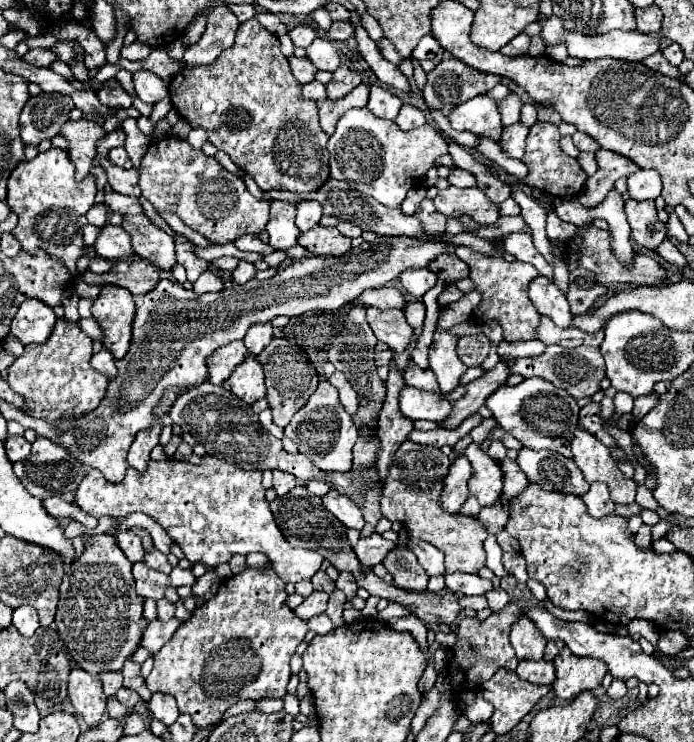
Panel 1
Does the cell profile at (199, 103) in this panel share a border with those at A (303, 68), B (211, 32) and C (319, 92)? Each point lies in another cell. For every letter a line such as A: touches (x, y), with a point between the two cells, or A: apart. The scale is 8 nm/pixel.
A: touches (291, 72)
B: touches (217, 57)
C: touches (305, 97)

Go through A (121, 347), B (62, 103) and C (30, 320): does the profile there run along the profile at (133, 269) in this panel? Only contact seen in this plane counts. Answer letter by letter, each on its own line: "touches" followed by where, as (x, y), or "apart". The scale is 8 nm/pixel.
A: touches (123, 288)
B: apart
C: apart

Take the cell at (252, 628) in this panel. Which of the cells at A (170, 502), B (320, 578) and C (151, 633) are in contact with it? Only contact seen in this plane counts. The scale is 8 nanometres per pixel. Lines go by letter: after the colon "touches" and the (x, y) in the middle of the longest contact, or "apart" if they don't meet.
A: touches (276, 573)
B: apart
C: touches (168, 641)

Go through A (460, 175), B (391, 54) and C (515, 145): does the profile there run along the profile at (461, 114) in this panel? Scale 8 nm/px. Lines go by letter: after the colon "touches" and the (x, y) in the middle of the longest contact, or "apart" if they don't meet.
A: apart
B: apart
C: touches (501, 135)

